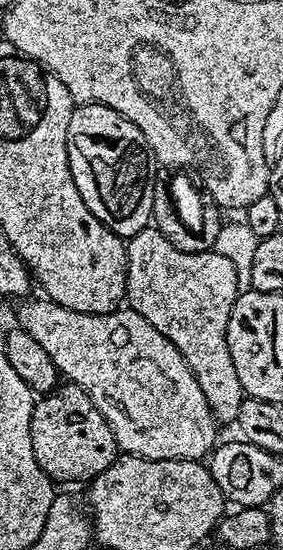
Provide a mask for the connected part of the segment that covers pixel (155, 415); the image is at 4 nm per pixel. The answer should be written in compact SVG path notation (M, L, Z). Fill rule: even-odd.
M29 299L18 311L19 327L42 344L57 372L66 382L77 385L99 407L103 419L109 421L111 431L117 440L117 448L122 454L143 459L167 459L168 461L201 461L210 456L211 450L218 444L217 428L219 422L199 387L199 379L187 367L185 356L143 315L134 309L118 307L111 313L84 313L71 311L59 303L48 299L33 301Z

